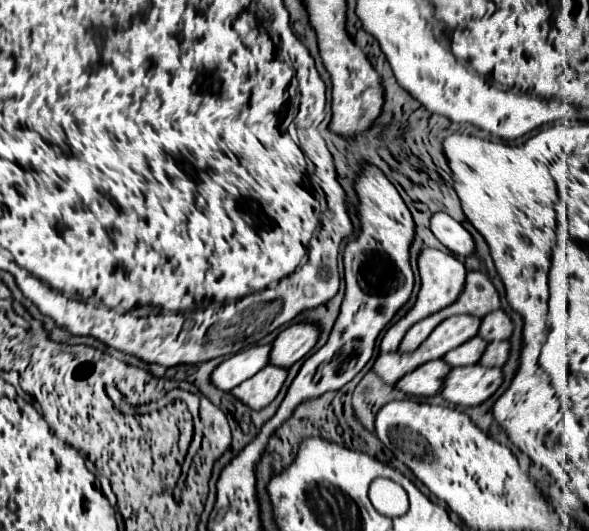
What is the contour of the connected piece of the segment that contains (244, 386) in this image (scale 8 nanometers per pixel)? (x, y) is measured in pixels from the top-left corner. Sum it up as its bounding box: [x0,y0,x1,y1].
[232,364,286,410]

